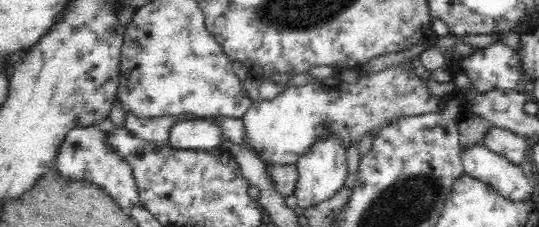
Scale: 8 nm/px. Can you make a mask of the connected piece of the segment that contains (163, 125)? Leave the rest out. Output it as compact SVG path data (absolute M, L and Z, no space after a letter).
M127 115L124 128L142 142L150 143L156 147L170 146L169 133L175 122L183 119L193 119L188 115L181 117L161 117L159 119L137 119Z

